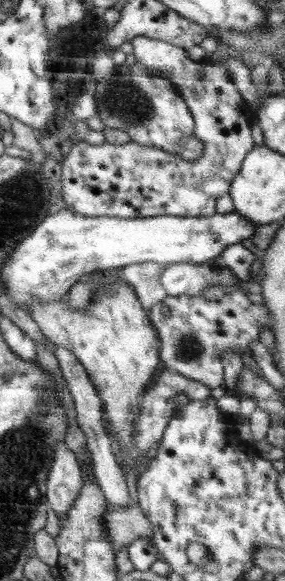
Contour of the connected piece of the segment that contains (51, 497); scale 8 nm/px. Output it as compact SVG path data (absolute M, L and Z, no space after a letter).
M64 440L53 447L53 458L48 472L47 498L58 519L67 516L83 486L83 475L78 460L73 458Z

